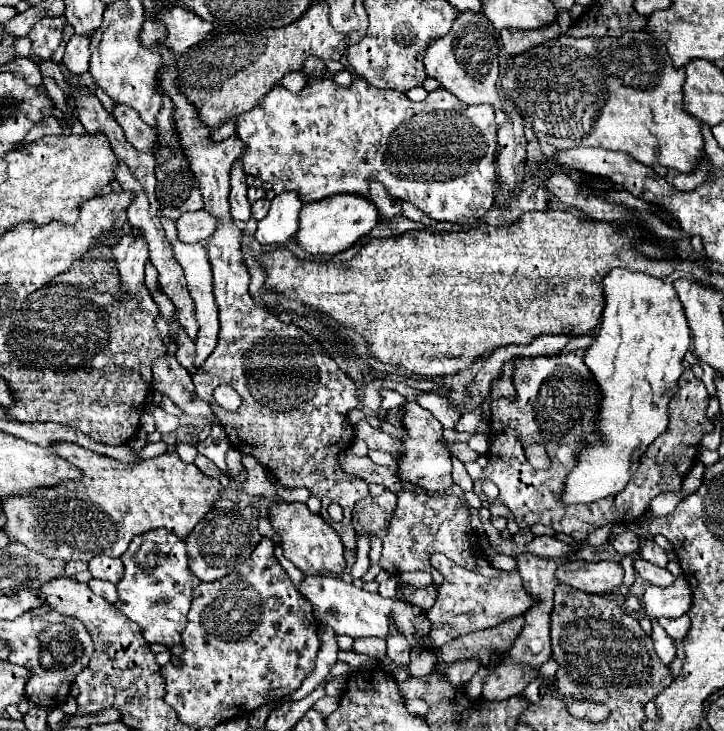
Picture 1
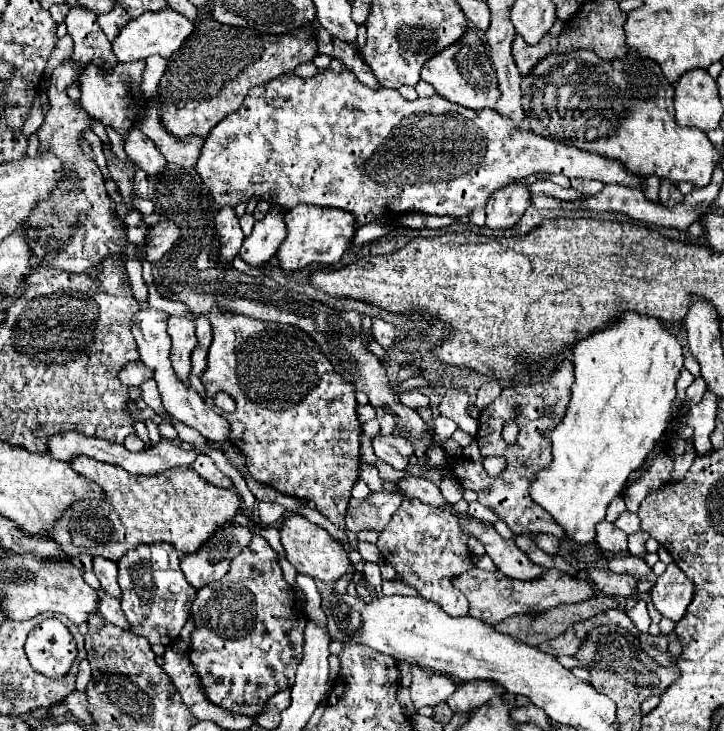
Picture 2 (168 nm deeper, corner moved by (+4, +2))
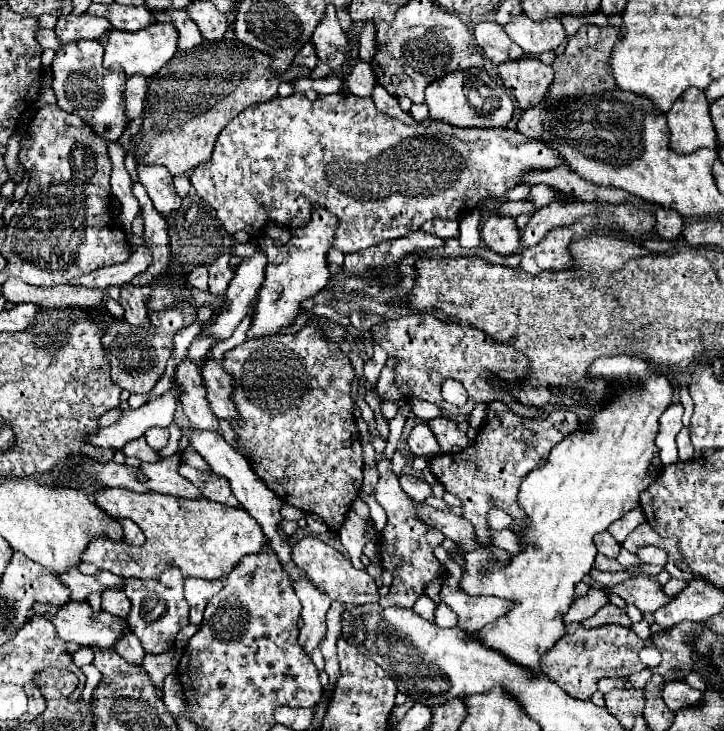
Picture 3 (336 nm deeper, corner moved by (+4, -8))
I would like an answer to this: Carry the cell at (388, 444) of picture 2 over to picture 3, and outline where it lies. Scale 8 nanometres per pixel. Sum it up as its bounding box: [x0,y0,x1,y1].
[400,474,432,502]

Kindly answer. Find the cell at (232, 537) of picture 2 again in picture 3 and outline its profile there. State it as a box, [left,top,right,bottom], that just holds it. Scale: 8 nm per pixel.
[184,578,224,624]

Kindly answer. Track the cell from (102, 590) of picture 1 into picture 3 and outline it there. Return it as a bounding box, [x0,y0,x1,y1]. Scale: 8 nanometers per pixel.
[116,632,144,664]

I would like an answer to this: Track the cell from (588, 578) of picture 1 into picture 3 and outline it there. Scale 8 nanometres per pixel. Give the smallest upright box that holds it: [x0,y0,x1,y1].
[610,574,670,614]

